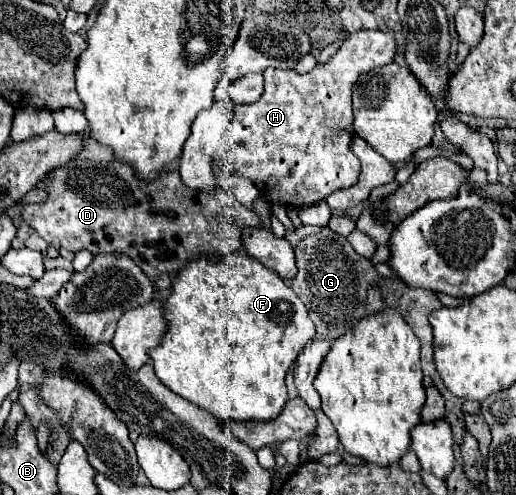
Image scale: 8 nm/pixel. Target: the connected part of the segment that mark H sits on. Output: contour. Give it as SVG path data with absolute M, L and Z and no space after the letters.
M358 30L326 64L318 64L308 74L296 74L294 70L266 70L264 72L264 94L254 104L236 104L236 114L228 128L228 142L214 156L216 162L226 162L240 176L250 178L258 188L260 196L272 204L290 208L304 208L326 200L336 190L350 188L358 180L360 162L350 150L354 136L352 128L352 102L350 86L366 70L386 66L394 60L398 44L392 34L380 30Z

